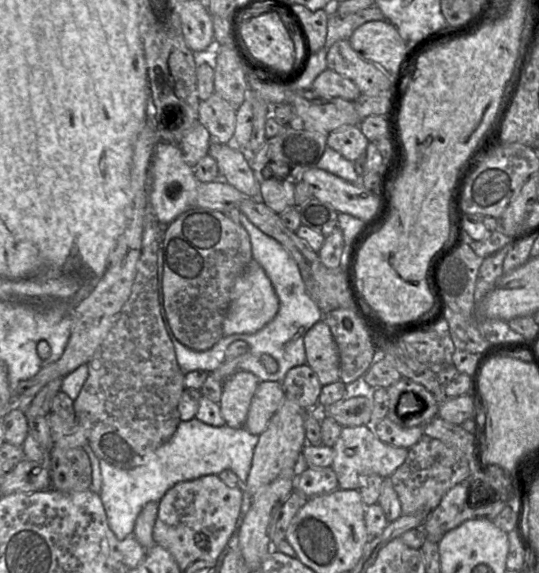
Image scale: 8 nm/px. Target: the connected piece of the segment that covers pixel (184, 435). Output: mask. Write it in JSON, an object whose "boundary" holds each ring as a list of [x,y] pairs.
{"boundary":[[[193,418],[181,421],[174,436],[133,469],[119,469],[100,460],[89,443],[82,449],[87,453],[91,463],[90,490],[99,494],[111,531],[117,539],[124,540],[133,535],[136,519],[143,507],[148,502],[159,502],[165,493],[179,482],[211,474],[218,475],[221,471],[229,469],[241,482],[241,487],[238,488],[243,488],[258,440],[259,436],[251,434],[244,427],[216,427]]]}

